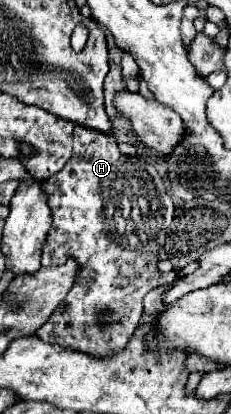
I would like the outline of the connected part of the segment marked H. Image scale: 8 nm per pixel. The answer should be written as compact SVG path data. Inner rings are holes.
M75 126L71 162L67 162L59 174L43 182L41 190L47 194L47 206L51 208L53 218L43 244L41 264L59 266L73 258L79 264L79 270L73 288L35 336L49 344L65 344L95 356L109 356L109 350L123 348L135 332L143 314L145 294L157 286L171 286L177 278L175 274L161 274L157 268L157 252L163 248L167 236L163 228L171 224L175 214L173 200L153 164L139 156L123 156L113 136L83 126ZM97 342L107 342L107 348L99 350Z

